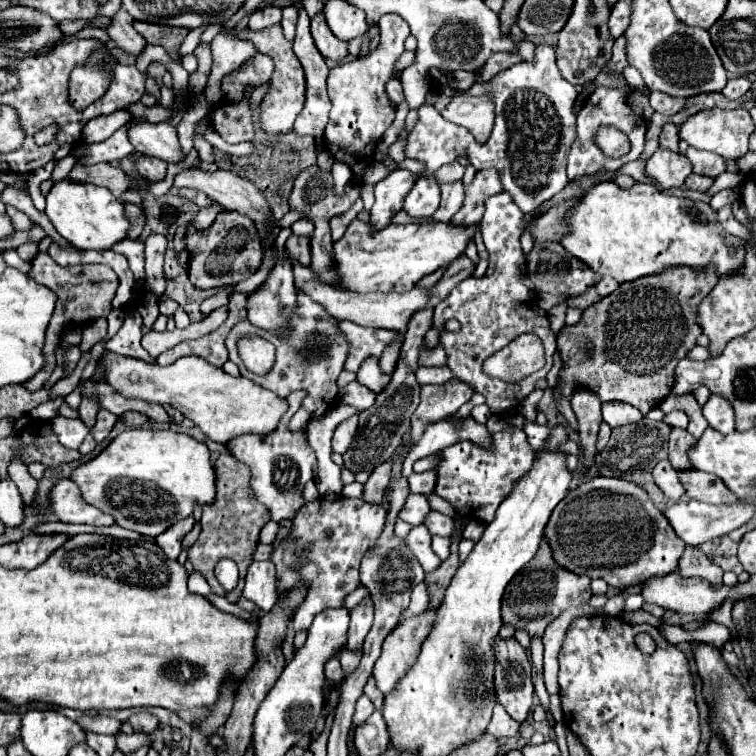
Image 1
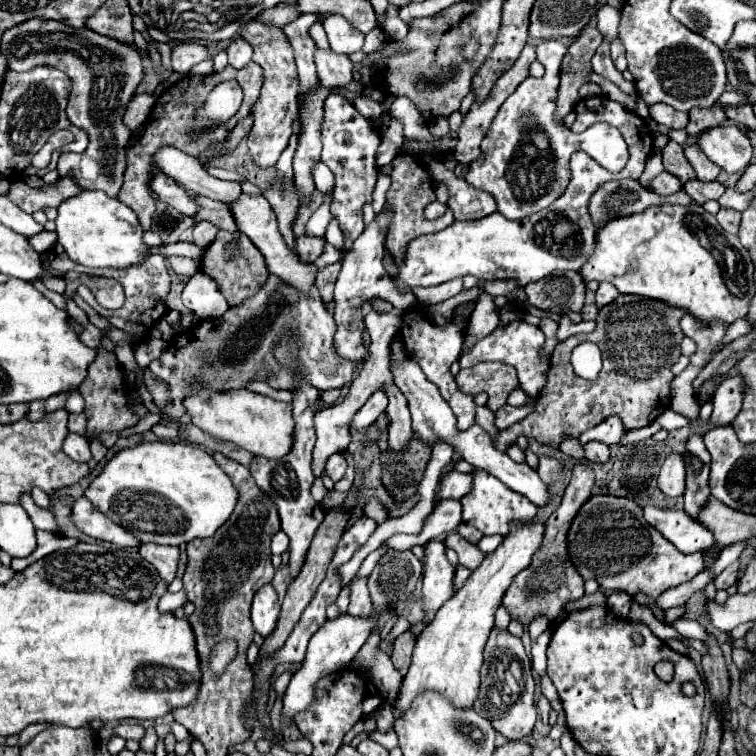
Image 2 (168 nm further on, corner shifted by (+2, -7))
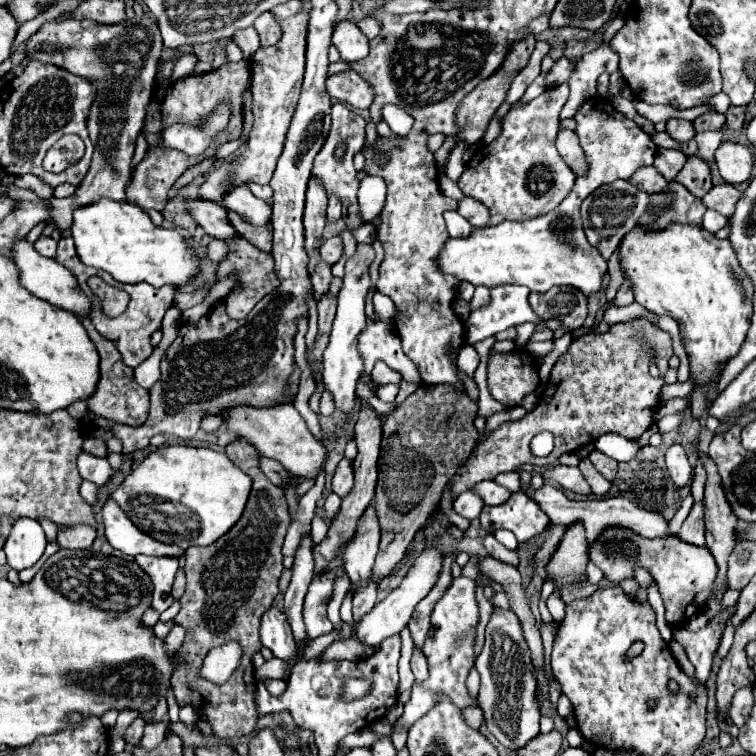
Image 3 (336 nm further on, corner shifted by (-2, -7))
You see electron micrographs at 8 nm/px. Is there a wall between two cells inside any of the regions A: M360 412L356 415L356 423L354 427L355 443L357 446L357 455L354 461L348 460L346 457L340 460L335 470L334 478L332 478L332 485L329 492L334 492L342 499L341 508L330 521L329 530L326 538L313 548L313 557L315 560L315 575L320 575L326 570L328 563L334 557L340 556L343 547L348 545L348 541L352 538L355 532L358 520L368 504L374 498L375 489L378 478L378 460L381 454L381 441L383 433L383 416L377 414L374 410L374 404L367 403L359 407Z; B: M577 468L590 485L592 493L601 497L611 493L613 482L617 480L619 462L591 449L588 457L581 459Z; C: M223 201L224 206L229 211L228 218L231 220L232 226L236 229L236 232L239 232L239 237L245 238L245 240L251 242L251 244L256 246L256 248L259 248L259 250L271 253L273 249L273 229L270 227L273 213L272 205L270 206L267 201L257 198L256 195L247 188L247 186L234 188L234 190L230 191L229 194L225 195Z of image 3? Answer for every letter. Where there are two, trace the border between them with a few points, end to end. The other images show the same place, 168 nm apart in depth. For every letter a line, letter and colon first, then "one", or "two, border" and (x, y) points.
A: two, border (352, 461), (354, 482), (349, 494), (342, 499)
B: two, border (587, 457), (599, 471), (612, 482)
C: two, border (229, 211), (235, 211), (245, 221), (253, 225), (269, 226)

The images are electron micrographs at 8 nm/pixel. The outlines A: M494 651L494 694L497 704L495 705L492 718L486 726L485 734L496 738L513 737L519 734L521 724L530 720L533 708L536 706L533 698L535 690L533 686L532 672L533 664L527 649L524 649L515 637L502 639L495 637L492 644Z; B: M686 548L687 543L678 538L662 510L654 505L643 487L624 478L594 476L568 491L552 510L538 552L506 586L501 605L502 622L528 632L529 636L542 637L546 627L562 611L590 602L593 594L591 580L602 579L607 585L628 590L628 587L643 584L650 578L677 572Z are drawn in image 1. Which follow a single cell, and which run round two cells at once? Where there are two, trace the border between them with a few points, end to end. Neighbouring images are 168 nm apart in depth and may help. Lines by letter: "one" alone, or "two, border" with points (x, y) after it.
A: two, border (497, 704), (509, 714), (520, 724)
B: two, border (545, 537), (552, 556), (563, 567), (577, 574), (585, 574), (590, 580)

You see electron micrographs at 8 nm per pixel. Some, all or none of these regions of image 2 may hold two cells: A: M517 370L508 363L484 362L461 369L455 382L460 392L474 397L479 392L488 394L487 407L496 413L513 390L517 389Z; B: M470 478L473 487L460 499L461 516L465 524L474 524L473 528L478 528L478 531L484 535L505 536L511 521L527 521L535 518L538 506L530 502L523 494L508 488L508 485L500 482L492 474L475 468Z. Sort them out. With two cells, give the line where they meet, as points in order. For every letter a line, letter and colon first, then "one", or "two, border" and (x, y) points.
A: one
B: one

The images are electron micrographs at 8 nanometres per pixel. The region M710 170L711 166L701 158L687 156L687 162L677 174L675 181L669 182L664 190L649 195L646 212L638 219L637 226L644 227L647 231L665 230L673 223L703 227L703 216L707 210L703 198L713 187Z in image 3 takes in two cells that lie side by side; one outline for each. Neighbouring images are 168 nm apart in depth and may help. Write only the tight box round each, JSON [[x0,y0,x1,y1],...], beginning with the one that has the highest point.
[[675,155,713,201],[637,182,706,231]]

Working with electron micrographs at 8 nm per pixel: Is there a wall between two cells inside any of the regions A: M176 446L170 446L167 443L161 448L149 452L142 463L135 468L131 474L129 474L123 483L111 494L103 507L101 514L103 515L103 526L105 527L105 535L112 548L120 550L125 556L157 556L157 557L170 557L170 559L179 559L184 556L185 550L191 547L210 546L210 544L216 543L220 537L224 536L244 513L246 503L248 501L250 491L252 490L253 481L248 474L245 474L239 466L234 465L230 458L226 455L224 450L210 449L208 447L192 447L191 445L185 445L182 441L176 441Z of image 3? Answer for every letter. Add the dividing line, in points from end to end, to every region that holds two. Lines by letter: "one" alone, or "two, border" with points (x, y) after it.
A: two, border (110, 497), (141, 531), (164, 543), (174, 543), (184, 550)

